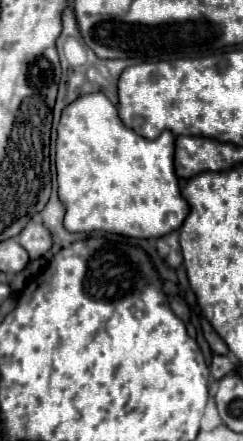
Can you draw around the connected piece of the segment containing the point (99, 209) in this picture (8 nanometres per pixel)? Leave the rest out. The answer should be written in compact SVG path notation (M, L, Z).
M86 94L64 108L58 142L56 142L56 172L58 172L58 196L66 204L64 226L70 232L112 232L130 238L160 238L174 230L180 230L190 206L182 198L178 176L174 172L174 140L176 136L166 130L156 140L146 140L136 132L130 132L118 120L118 108L102 94Z

